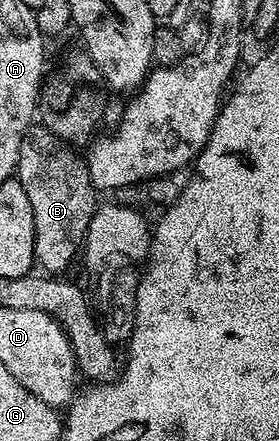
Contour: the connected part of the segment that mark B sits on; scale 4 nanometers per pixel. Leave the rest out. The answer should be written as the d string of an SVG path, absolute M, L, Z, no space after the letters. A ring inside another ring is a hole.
M41 124L31 125L20 144L16 177L20 184L24 184L24 193L28 195L28 201L32 204L32 224L36 224L34 260L37 269L50 276L61 275L61 270L74 257L76 259L79 257L80 247L86 236L86 229L89 228L89 222L92 220L96 209L94 179L90 177L83 155L77 154L74 150L77 149L71 143L66 142L60 136L56 136Z

